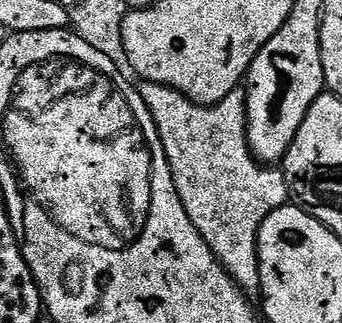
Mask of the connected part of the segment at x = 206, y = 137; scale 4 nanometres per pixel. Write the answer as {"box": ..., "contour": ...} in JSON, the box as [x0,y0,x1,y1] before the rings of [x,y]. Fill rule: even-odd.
{"box":[140,81,291,294],"contour":[[[153,81],[144,82],[140,90],[141,98],[151,111],[153,122],[159,131],[159,139],[163,143],[163,151],[169,160],[169,175],[179,191],[179,199],[191,223],[195,223],[199,235],[203,235],[203,239],[230,277],[237,282],[237,286],[246,294],[256,294],[261,287],[257,258],[259,227],[263,227],[263,219],[267,219],[271,211],[287,204],[291,194],[284,172],[280,168],[259,163],[249,146],[246,90],[238,87],[231,91],[231,95],[227,95],[227,99],[214,105],[199,105],[190,97],[183,96],[178,89],[156,85]]]}

